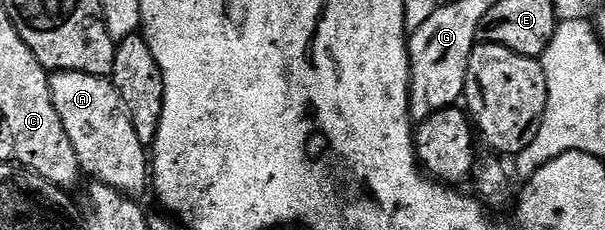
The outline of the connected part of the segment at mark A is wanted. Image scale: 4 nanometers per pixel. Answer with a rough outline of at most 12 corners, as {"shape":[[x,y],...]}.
{"shape":[[52,72],[61,127],[92,182],[138,198],[149,149],[111,80]]}

